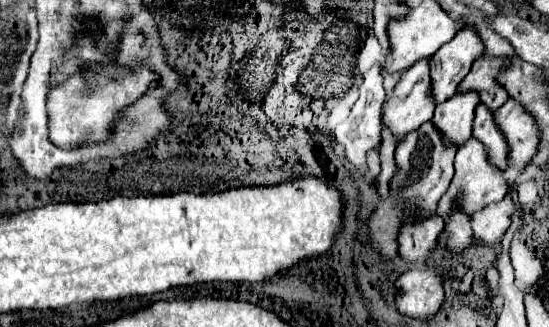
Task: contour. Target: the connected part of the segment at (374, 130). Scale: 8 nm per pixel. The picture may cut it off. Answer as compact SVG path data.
M375 63L367 73L365 73L365 79L363 79L363 85L361 85L361 93L359 93L359 99L355 101L355 105L351 107L351 113L349 117L337 125L333 129L333 135L335 139L345 147L345 155L347 159L353 163L355 169L359 171L367 171L367 163L365 163L365 153L367 149L371 147L377 147L381 143L381 111L383 111L383 101L385 101L385 89L383 89L383 73L381 73L381 65Z

